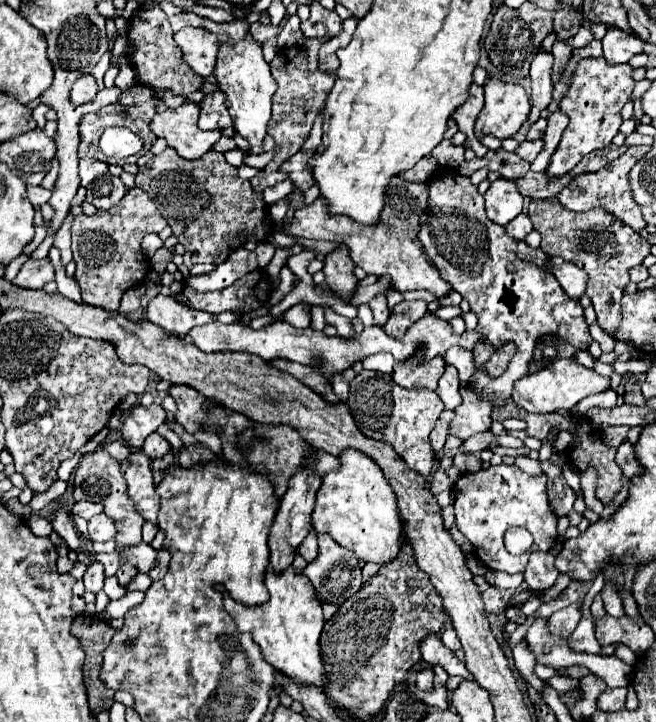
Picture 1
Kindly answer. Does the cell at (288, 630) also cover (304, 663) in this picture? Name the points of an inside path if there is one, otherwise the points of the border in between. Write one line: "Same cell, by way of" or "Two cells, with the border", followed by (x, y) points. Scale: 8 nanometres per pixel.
Same cell, by way of (298, 647)

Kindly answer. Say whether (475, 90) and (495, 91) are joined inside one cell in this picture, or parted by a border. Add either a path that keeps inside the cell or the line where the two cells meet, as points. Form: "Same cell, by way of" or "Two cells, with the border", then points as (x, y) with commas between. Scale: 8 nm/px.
Two cells, with the border (475, 140), (474, 124), (477, 115), (482, 111), (482, 108), (485, 104), (485, 90), (483, 86)

